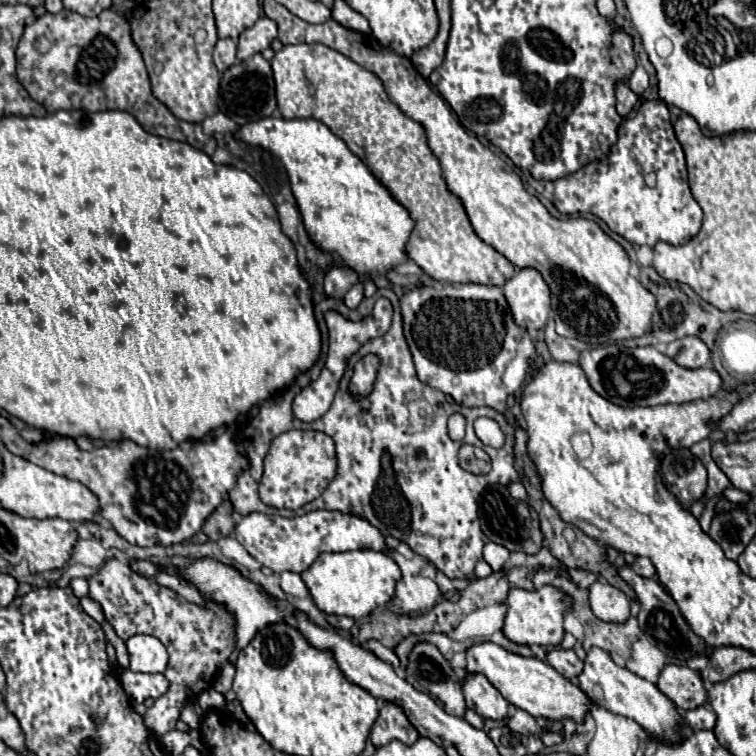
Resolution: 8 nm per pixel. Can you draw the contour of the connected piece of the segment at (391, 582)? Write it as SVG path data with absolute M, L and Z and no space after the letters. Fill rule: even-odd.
M372 549L348 553L322 553L312 563L312 567L302 573L302 581L306 583L320 611L328 615L346 615L352 619L362 619L364 615L370 615L376 607L386 605L394 595L398 579L398 565L388 555Z

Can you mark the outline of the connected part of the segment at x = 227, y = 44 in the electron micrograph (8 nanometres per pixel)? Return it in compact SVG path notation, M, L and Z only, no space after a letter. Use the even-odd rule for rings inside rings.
M218 39L214 49L214 65L220 73L224 73L228 67L237 63L237 42L232 39Z

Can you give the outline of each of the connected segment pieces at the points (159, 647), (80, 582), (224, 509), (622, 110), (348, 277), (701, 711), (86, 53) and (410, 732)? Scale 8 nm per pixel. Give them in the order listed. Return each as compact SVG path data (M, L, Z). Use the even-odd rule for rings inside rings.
M134 635L126 641L130 653L130 669L138 673L164 673L168 665L166 647L150 635Z
M75 578L72 579L69 583L69 586L73 590L73 593L76 597L82 598L88 596L88 582L84 578Z
M224 499L212 513L210 517L206 519L202 531L212 539L220 539L220 537L226 537L226 535L232 535L234 531L234 523L232 523L232 505L228 499Z
M618 85L616 87L616 111L620 117L628 117L632 109L638 103L638 95L628 87L628 85Z
M332 267L324 277L324 291L330 297L344 297L344 293L358 281L356 273L344 271L342 267Z
M706 705L704 707L696 707L696 709L686 711L686 723L694 733L702 731L702 729L712 729L714 723L716 723L716 715Z
M68 9L56 15L44 13L24 29L16 49L16 63L18 81L34 101L44 105L48 113L60 109L128 109L136 115L138 123L154 135L188 143L206 155L212 155L216 149L214 137L204 135L200 125L180 121L164 103L158 103L152 97L148 71L130 37L130 25L124 17L110 9L102 11L98 17L82 17ZM148 109L154 111L154 121L148 121Z
M384 703L384 707L370 731L370 739L376 747L388 745L394 739L402 741L404 745L412 745L418 737L420 737L418 731L410 725L404 711L400 707L396 707L394 703Z

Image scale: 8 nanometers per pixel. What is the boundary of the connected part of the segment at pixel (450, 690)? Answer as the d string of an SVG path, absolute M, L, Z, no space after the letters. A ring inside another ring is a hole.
M418 643L412 649L410 663L406 667L406 681L414 689L436 699L446 713L464 717L466 701L462 695L462 687L456 681L450 663L434 645Z

